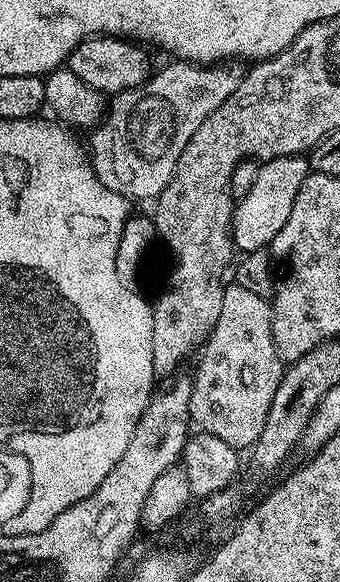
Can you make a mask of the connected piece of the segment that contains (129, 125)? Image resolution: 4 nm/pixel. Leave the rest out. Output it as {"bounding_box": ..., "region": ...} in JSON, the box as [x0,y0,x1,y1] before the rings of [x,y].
{"bounding_box":[89,60,243,200],"region":[[[186,60],[171,62],[150,79],[131,90],[120,91],[108,104],[99,126],[92,130],[89,141],[89,161],[92,171],[111,192],[128,200],[158,198],[176,171],[177,160],[202,121],[228,100],[240,83],[243,71],[238,64],[201,65]]]}

